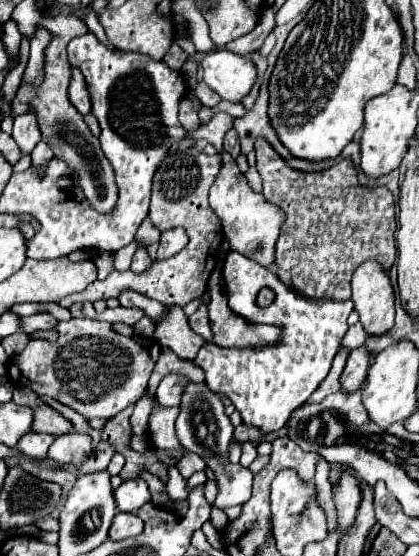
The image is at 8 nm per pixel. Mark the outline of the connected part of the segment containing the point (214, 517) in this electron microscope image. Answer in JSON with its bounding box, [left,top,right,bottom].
[210,506,228,534]

